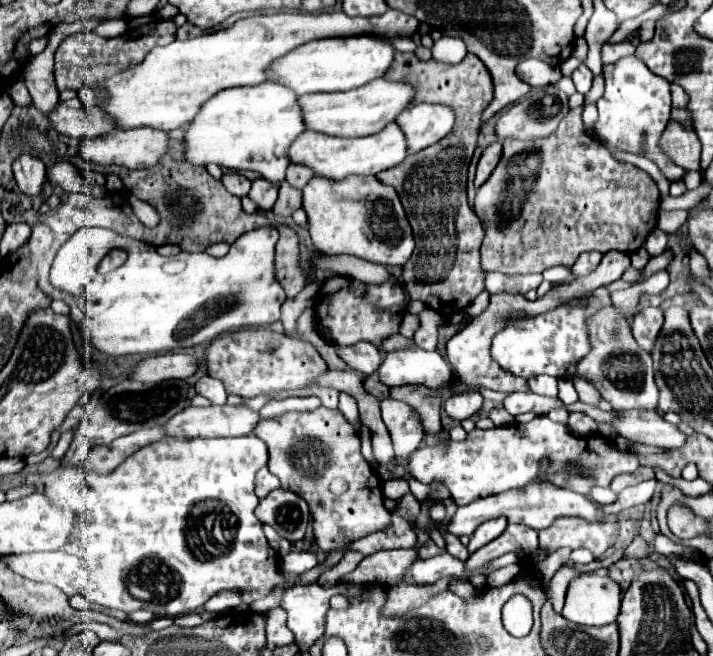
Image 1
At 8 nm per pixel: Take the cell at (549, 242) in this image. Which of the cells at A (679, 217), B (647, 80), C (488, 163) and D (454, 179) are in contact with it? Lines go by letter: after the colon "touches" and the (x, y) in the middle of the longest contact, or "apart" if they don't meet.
A: touches (657, 217)
B: touches (599, 141)
C: touches (495, 166)
D: touches (482, 239)

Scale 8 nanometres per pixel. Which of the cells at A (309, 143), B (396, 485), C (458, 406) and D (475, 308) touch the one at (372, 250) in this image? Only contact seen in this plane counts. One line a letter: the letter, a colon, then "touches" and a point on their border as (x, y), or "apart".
A: touches (345, 176)
B: apart
C: apart
D: apart

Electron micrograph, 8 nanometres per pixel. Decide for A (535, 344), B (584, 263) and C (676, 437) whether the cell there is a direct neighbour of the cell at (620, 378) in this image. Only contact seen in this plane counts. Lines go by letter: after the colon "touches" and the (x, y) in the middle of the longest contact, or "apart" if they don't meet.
A: touches (590, 337)
B: apart
C: touches (637, 410)

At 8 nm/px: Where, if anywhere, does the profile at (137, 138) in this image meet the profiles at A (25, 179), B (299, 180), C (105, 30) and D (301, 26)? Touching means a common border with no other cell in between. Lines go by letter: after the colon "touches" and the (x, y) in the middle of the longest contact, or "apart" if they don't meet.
A: apart
B: apart
C: apart
D: touches (141, 126)

